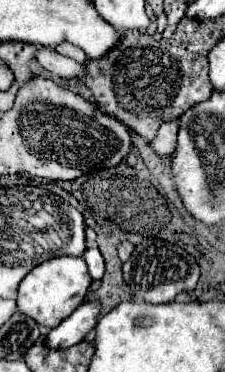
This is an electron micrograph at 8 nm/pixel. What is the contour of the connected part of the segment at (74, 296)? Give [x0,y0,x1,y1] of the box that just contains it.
[16,255,92,329]

